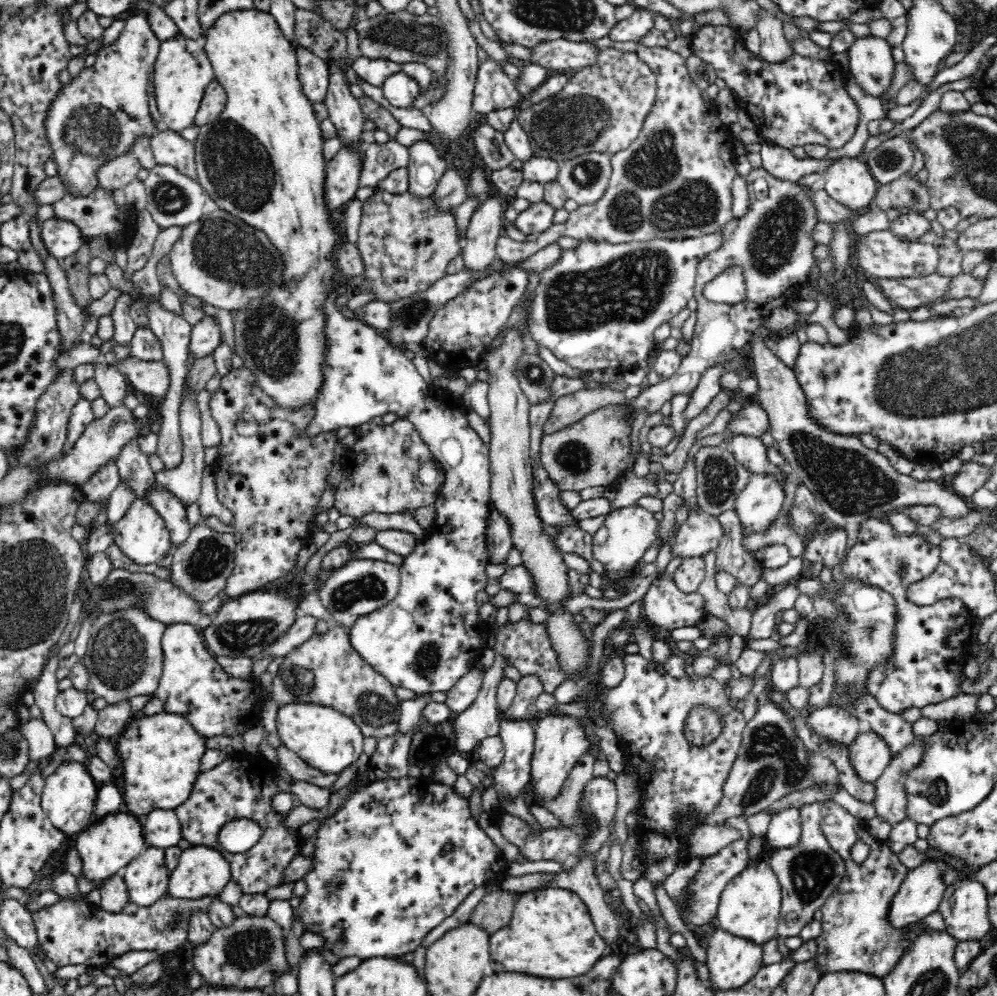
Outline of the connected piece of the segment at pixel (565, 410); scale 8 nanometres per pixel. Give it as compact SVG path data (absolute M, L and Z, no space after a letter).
M607 385L584 389L561 396L552 407L552 414L543 424L545 435L555 433L572 423L578 422L591 412L608 405L618 405L627 401L622 390L614 390Z

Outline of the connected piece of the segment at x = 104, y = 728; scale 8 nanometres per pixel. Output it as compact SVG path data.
M128 698L117 704L107 704L98 712L98 720L94 731L98 736L109 739L126 729L128 721L133 717Z

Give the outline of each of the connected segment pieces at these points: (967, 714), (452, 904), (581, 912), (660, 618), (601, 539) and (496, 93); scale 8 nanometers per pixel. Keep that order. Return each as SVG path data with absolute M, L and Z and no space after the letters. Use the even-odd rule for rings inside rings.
M960 693L956 697L920 708L922 718L939 721L941 719L970 719L978 712L981 695Z
M406 775L402 778L380 778L359 782L357 777L348 784L352 789L342 800L340 807L333 816L322 820L320 828L316 830L313 839L314 852L312 855L312 870L303 876L306 882L305 893L299 898L300 904L296 910L296 916L301 918L304 932L320 934L324 939L326 950L332 952L336 957L344 959L347 957L358 957L361 960L375 957L400 957L407 953L412 953L421 945L426 935L442 924L462 901L475 889L488 882L500 882L501 878L508 875L508 863L501 855L501 850L494 844L494 841L484 833L479 826L477 819L471 812L468 798L464 798L453 786L448 786L442 782L434 781L428 777L412 777ZM448 845L449 850L444 850ZM338 940L345 940L343 946L337 946Z
M546 886L518 895L508 926L490 935L489 973L520 972L540 978L574 978L590 972L590 968L608 954L611 947L598 934L587 904L578 895L560 887Z
M672 576L654 579L642 596L642 613L645 624L669 629L693 626L706 616L704 597L680 591Z
M635 504L616 508L606 514L603 524L593 534L592 558L604 565L607 571L628 571L634 570L644 553L654 542L658 521L654 513Z
M490 58L479 63L473 94L476 112L487 115L512 107L518 109L522 105L523 100L514 87L514 80L500 69L498 61Z

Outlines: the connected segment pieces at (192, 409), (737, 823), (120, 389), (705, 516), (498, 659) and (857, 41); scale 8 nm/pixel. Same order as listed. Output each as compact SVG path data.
M190 395L183 397L180 407L180 426L181 439L183 440L183 458L182 462L173 469L164 469L158 474L155 474L155 480L158 485L166 487L179 501L188 508L191 504L196 503L204 477L204 446L200 436L200 410L196 405L196 398Z
M735 817L727 821L726 827L736 829L741 837L736 841L728 843L716 854L710 855L701 860L700 870L690 878L688 886L682 890L680 898L674 900L678 908L678 913L684 924L693 924L696 926L706 926L711 920L714 920L717 914L719 900L724 888L732 878L740 874L748 864L748 849L746 844L751 836L745 820L747 817Z
M100 358L96 361L95 371L91 377L98 383L100 397L108 403L108 408L125 408L124 399L132 389L120 371L116 371L112 365Z
M691 511L686 522L675 532L671 553L673 558L700 556L715 550L722 538L722 527L715 515L704 511Z
M495 652L494 660L490 667L484 670L483 684L476 701L456 720L456 749L458 753L474 751L482 740L499 736L499 714L496 703L497 689L500 682L506 679L505 670L513 666L501 654Z
M871 34L856 36L846 52L850 70L863 90L875 97L884 94L895 65L886 39Z

